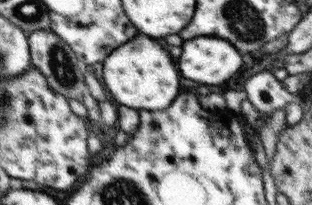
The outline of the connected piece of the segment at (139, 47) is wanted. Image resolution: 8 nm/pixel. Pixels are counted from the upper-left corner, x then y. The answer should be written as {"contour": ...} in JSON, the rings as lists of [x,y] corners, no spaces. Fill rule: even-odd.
{"contour":[[[137,35],[125,45],[117,47],[111,55],[108,55],[103,64],[103,83],[121,105],[136,110],[160,111],[167,109],[171,101],[179,95],[181,83],[179,73],[173,65],[173,59],[169,53],[149,39],[147,35]]]}

